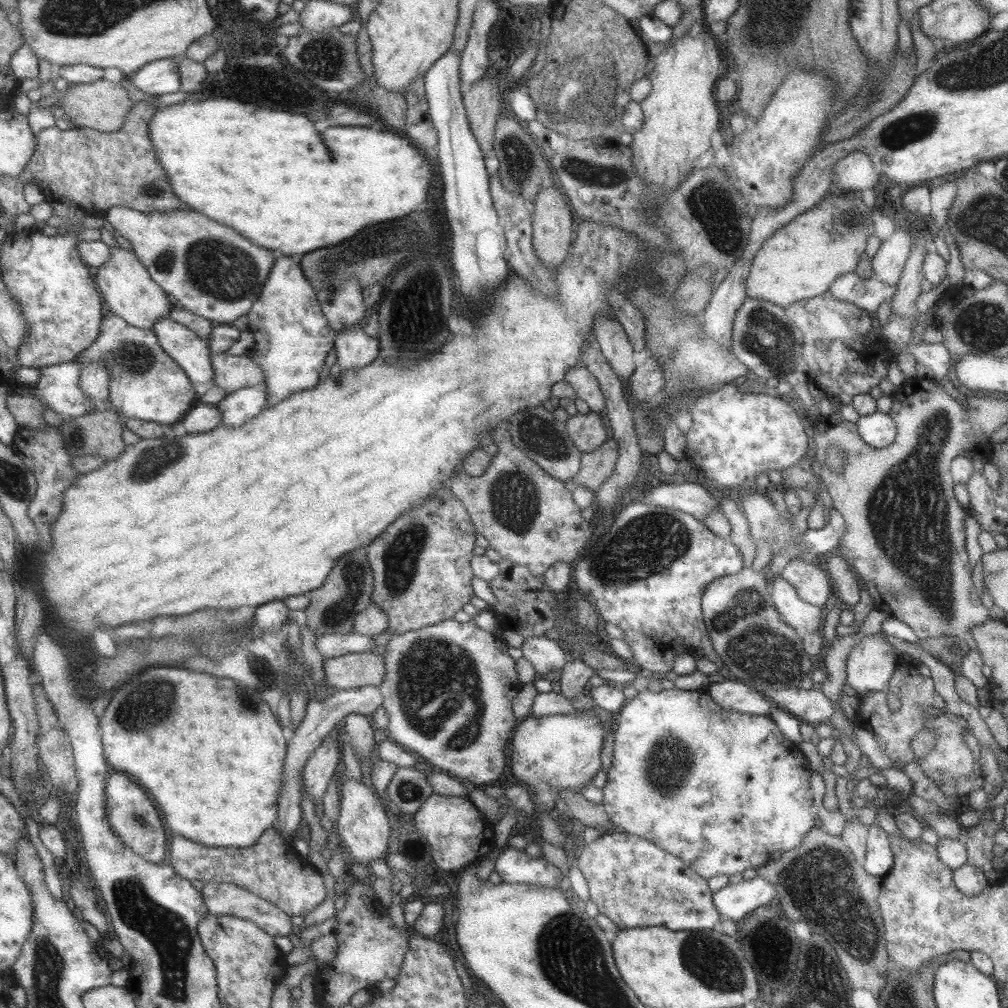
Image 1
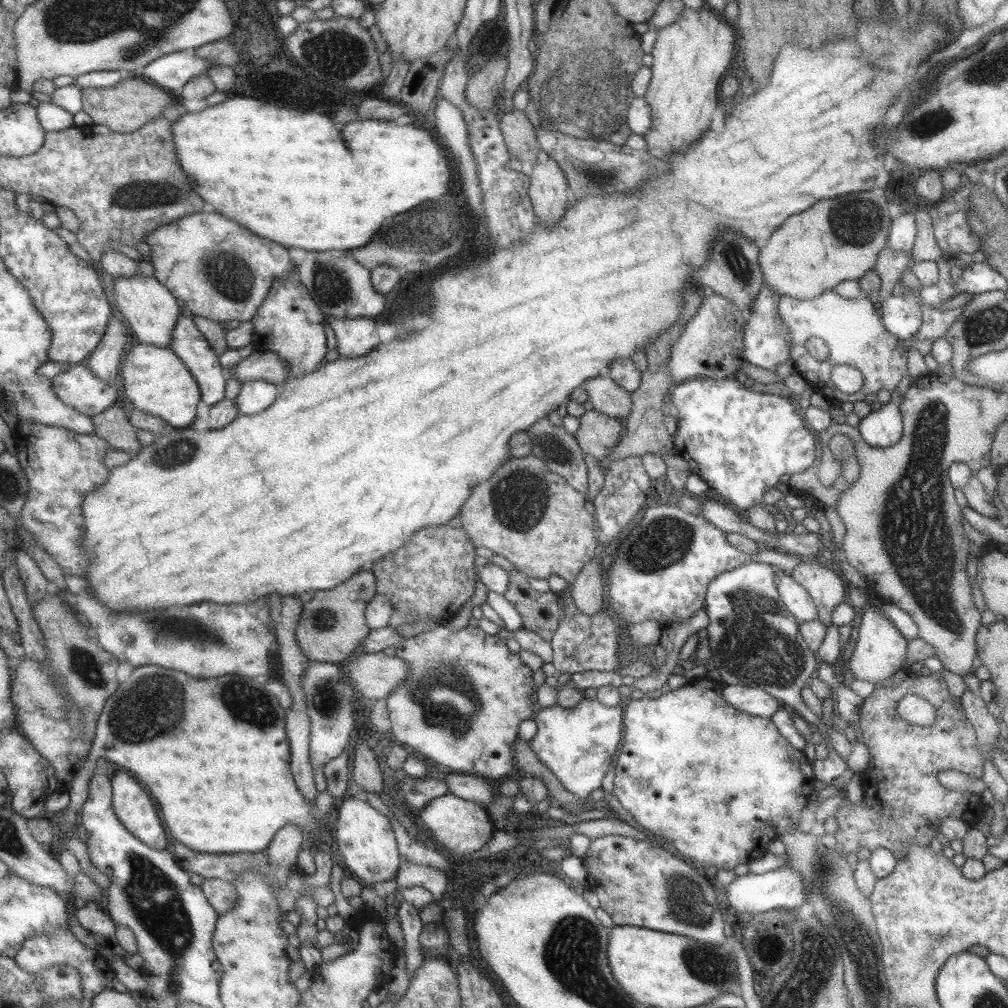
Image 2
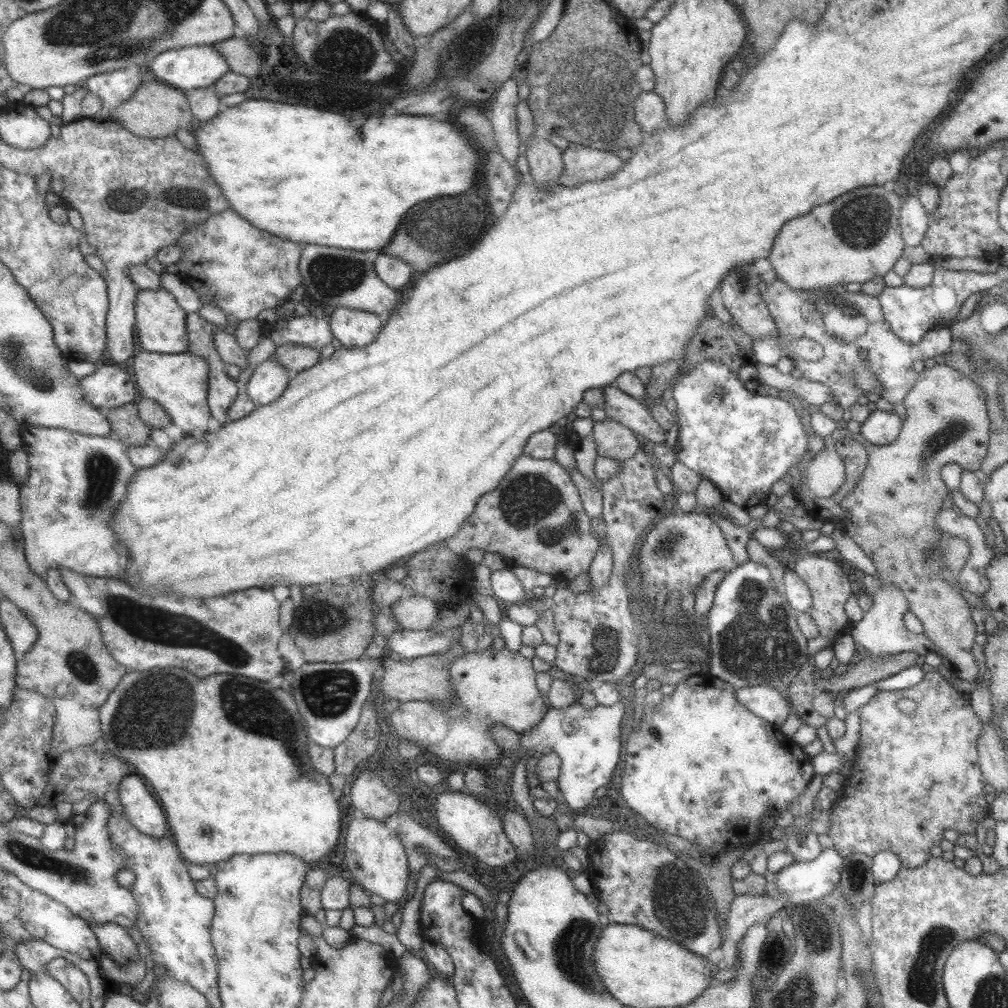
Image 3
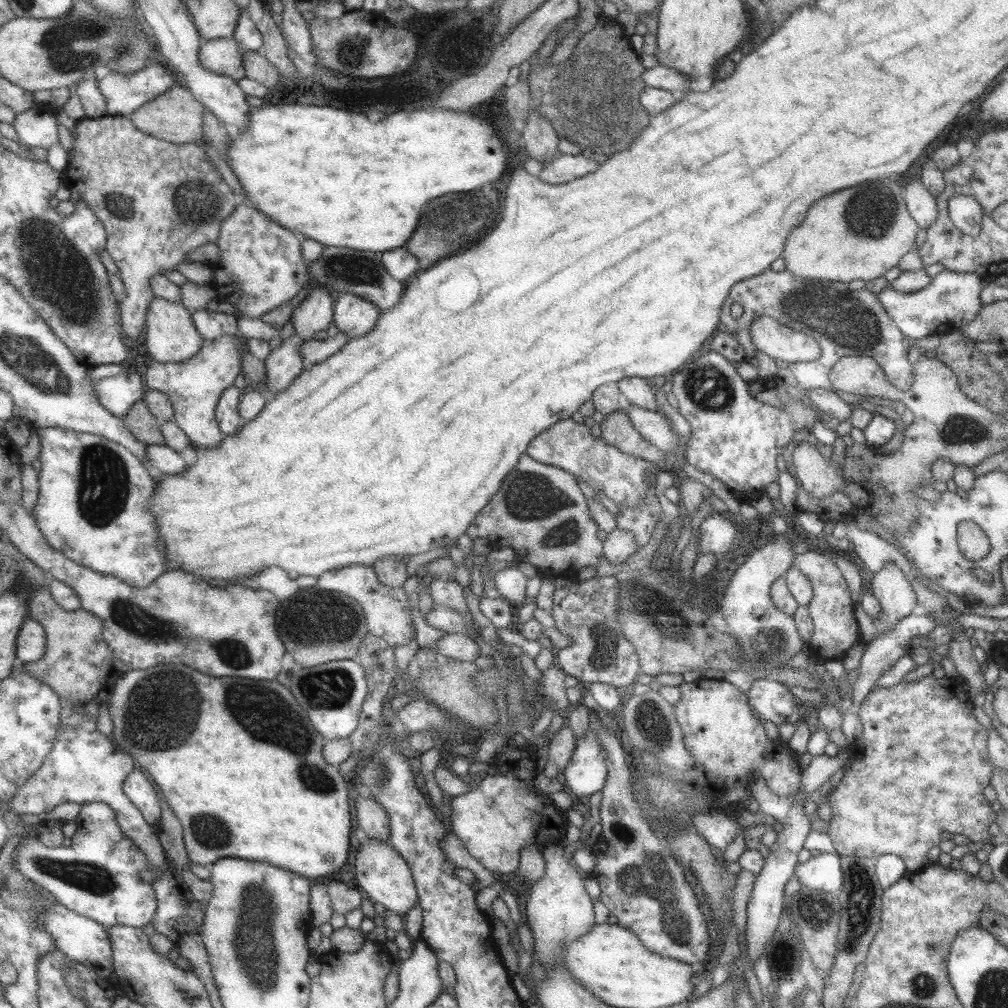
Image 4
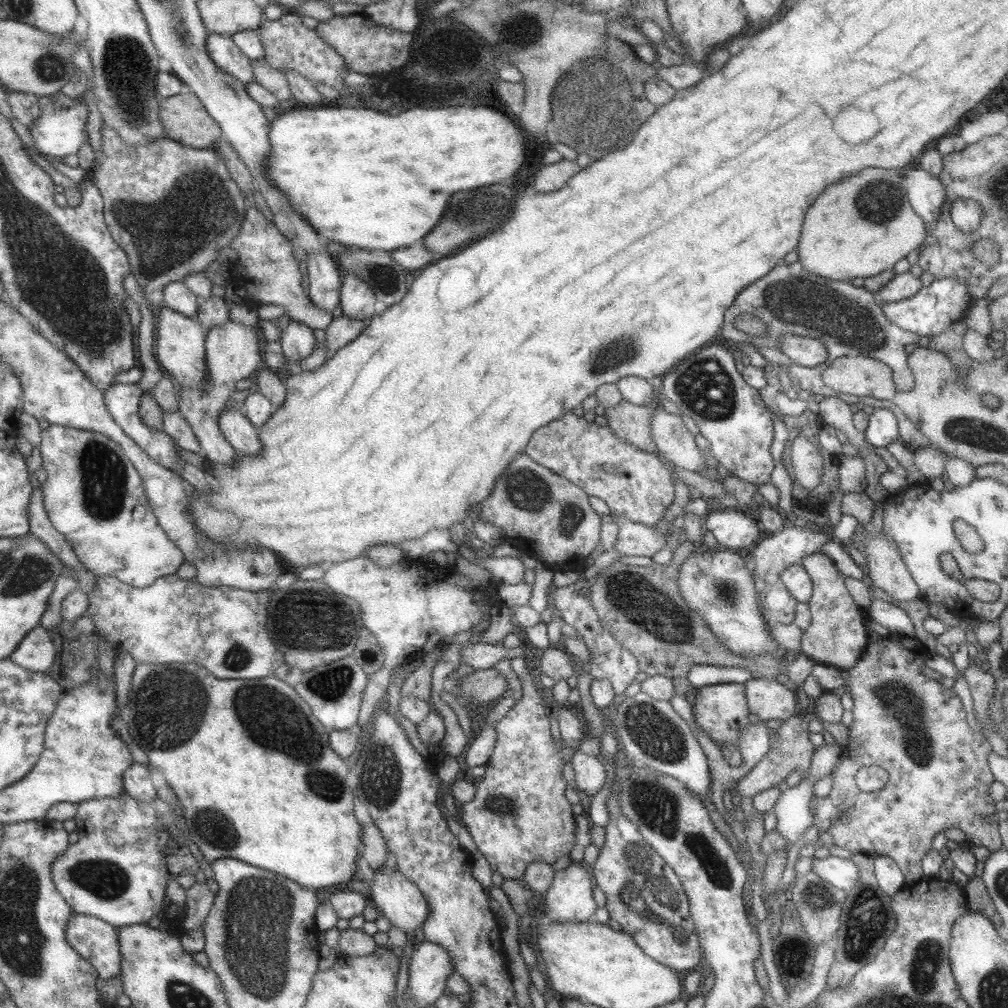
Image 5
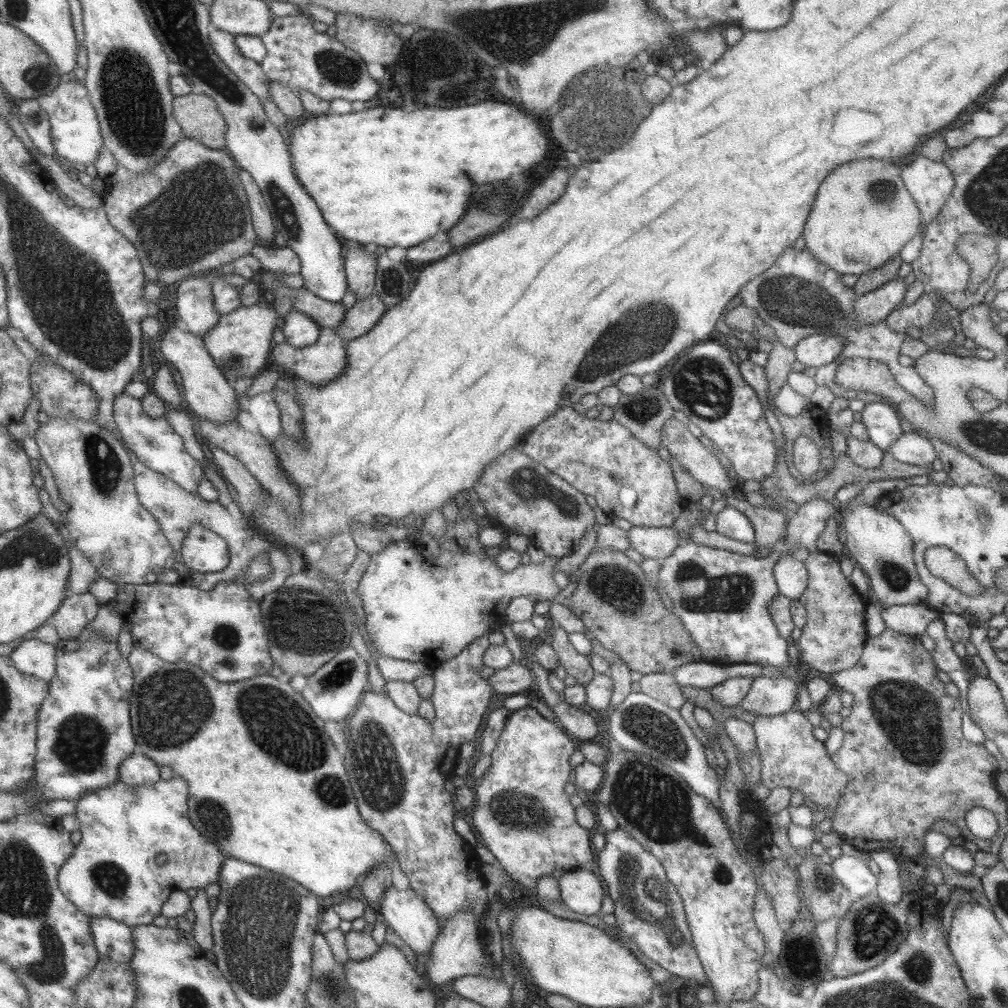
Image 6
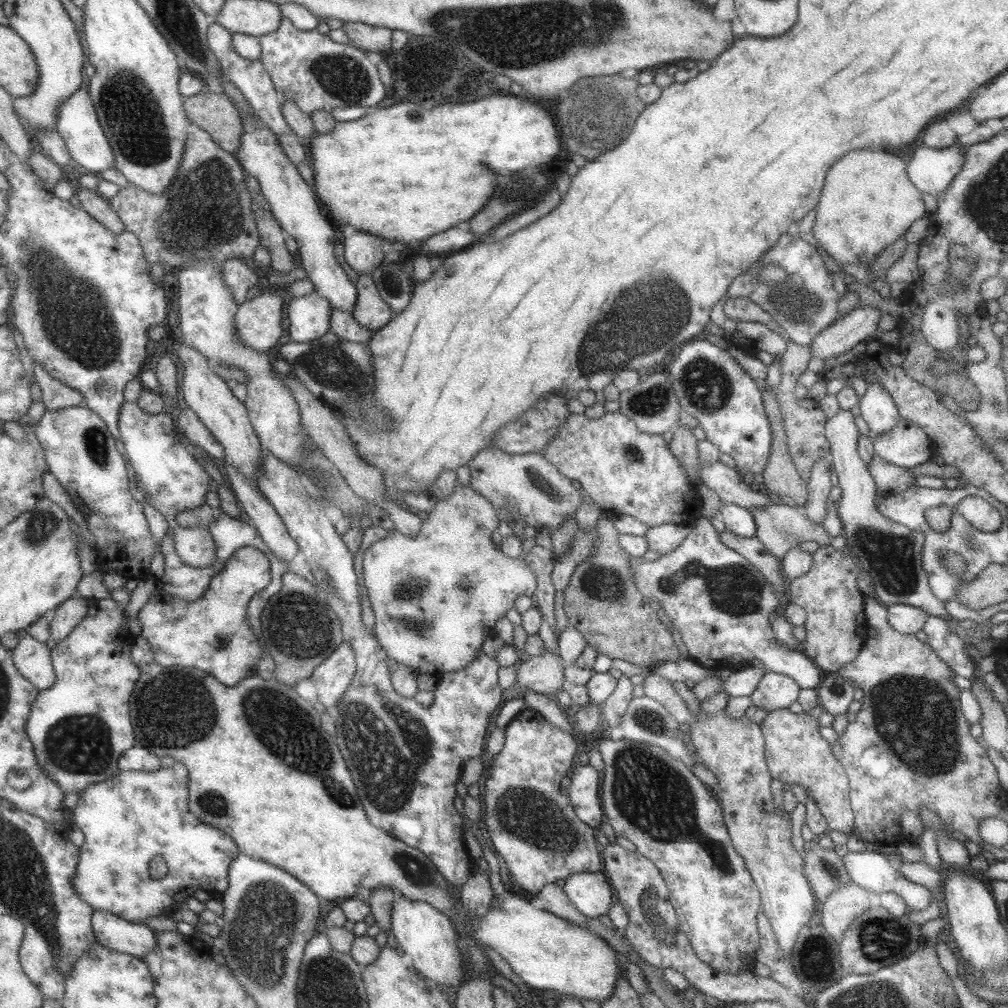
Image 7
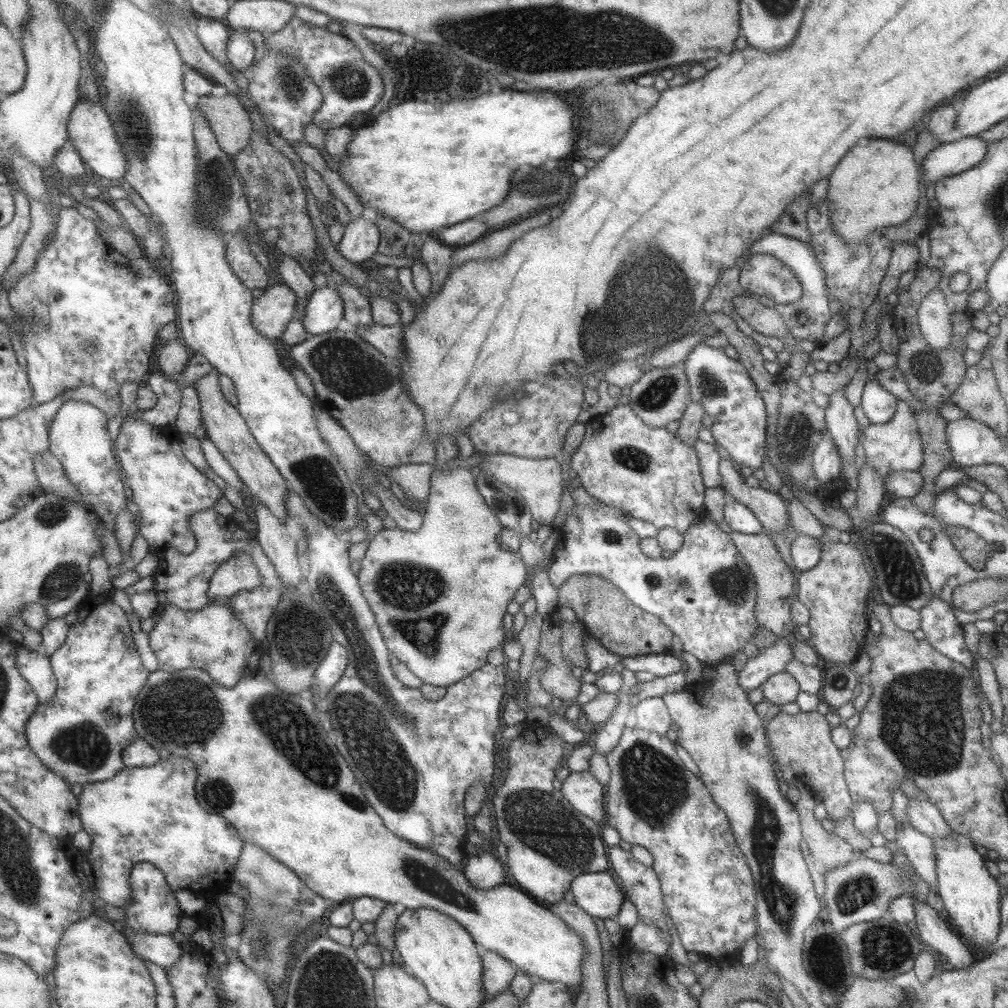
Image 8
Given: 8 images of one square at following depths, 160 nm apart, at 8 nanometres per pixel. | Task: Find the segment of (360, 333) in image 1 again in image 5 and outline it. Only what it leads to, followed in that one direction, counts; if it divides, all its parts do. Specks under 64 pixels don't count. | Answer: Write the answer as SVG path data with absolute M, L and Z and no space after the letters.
M353 273L343 275L338 300L342 314L368 319L373 314L375 300L376 296L366 281L359 280Z

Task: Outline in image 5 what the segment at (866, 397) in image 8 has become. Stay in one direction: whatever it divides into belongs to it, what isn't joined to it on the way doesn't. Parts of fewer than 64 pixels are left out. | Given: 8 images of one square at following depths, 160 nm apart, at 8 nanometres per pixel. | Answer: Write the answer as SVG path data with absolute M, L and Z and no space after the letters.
M875 408L868 416L864 439L872 446L887 446L898 437L895 416L888 409Z

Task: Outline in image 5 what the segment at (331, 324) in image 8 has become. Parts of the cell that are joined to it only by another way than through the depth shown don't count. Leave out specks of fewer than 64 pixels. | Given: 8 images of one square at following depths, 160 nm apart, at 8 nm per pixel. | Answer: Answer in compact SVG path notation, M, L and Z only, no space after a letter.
M293 318L289 319L289 324L280 334L280 339L277 342L280 344L284 358L284 370L275 371L284 371L288 375L294 372L292 366L296 366L300 360L309 356L316 345L313 330Z

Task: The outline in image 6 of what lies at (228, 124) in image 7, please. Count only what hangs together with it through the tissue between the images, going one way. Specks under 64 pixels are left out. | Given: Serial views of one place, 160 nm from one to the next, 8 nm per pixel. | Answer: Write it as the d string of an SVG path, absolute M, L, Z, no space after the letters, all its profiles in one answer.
M203 93L174 98L174 115L183 127L186 138L202 141L209 148L226 146L226 121L215 100Z

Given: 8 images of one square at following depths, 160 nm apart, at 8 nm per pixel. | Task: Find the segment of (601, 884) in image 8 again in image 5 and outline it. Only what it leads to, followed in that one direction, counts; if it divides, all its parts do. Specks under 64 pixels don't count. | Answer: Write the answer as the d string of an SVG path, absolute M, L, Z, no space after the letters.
M573 863L555 871L552 883L540 894L542 907L552 922L592 920L596 905L591 896L592 874L582 864Z

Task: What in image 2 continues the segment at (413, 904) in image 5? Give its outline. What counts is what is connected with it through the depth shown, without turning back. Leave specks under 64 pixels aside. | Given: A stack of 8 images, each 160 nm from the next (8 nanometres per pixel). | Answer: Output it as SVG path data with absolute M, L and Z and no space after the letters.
M358 797L341 798L337 802L337 809L337 823L335 824L337 843L333 850L340 854L340 859L345 866L355 876L361 878L365 885L395 878L397 864L399 864L399 857L397 857L399 852L390 820Z

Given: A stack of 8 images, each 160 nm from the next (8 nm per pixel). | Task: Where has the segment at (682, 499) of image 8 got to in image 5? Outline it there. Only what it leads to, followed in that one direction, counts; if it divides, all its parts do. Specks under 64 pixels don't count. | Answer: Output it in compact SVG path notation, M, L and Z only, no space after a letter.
M571 412L536 428L524 448L524 453L537 464L581 488L588 496L596 496L603 500L611 513L620 514L642 525L654 527L674 499L671 474L663 466L663 460L658 454L643 452L626 440L617 438L610 428L599 427Z

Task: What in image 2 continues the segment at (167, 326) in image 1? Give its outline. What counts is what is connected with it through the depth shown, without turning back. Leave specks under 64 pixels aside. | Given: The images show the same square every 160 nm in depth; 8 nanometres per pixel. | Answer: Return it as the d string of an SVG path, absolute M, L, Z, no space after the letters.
M184 313L175 326L174 342L170 347L194 373L202 388L202 400L207 405L211 407L224 398L225 380L231 376L222 367L214 345L201 333L190 313Z

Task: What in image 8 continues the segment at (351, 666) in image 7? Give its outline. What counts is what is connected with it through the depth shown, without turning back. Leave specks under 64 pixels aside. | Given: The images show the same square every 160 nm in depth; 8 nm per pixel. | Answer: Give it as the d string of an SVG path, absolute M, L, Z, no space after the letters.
M331 641L323 660L319 661L317 670L315 670L315 678L317 682L325 688L330 690L343 676L345 666L348 661L348 654L344 646L338 642Z

